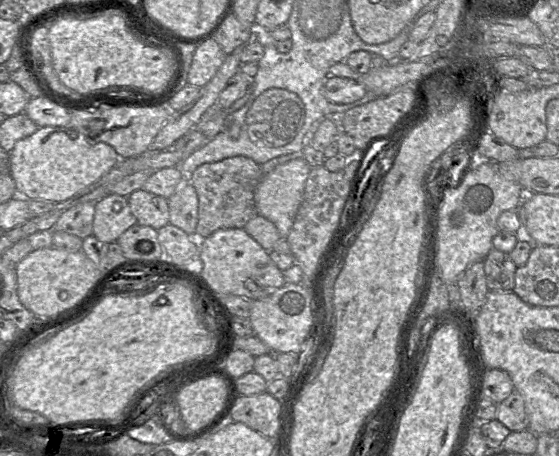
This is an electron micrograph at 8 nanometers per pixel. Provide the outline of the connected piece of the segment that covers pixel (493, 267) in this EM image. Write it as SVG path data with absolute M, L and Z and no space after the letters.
M493 248L485 257L484 271L489 291L513 291L517 266L509 254Z

